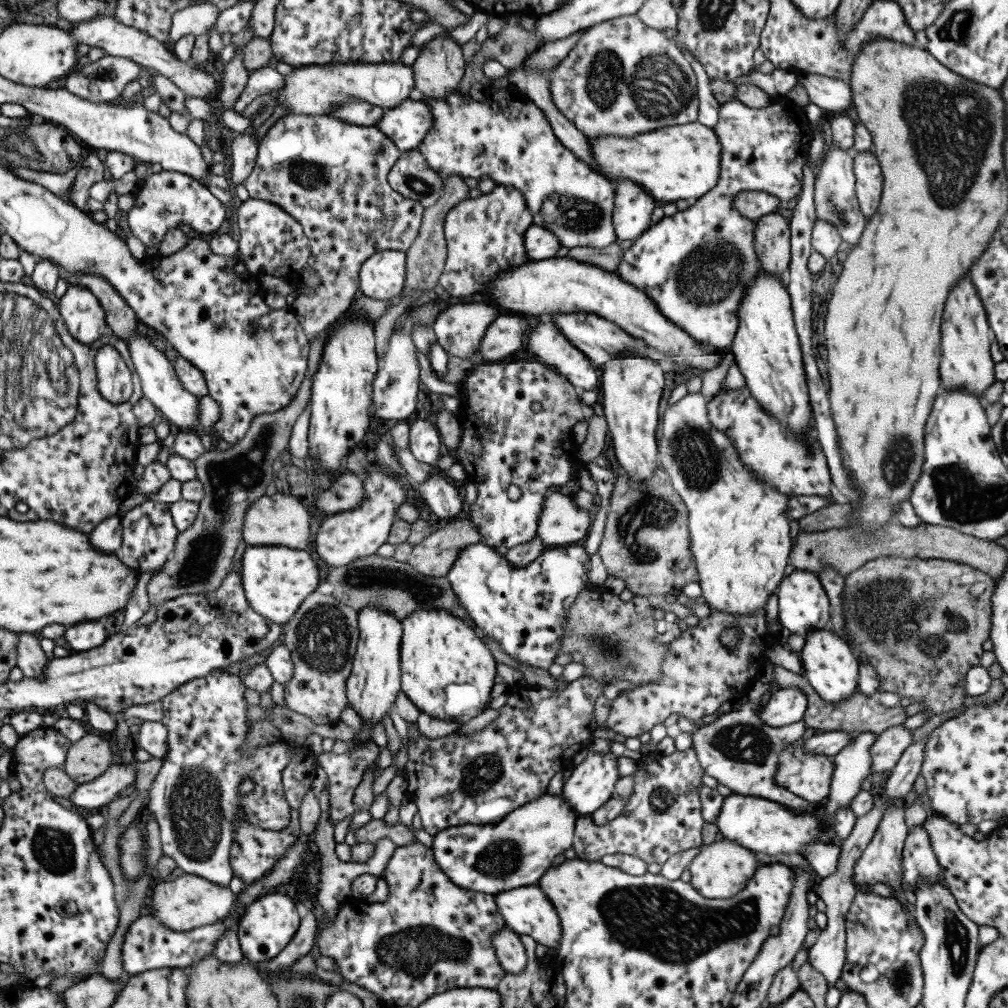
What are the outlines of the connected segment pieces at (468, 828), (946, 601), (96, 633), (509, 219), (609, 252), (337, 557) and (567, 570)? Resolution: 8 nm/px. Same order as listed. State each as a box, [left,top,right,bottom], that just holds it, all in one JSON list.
[[431,792,578,895],[841,557,994,719],[64,622,108,652],[437,186,534,301],[562,242,624,272],[314,464,410,568],[445,544,590,669]]

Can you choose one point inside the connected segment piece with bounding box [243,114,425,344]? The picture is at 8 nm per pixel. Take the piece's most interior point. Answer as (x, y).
(331, 176)

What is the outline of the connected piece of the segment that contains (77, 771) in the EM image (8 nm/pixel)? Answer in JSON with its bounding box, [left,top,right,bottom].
[62,734,112,785]

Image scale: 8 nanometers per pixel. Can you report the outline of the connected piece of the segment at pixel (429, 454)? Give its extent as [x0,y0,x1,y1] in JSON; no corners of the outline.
[409,418,443,465]

